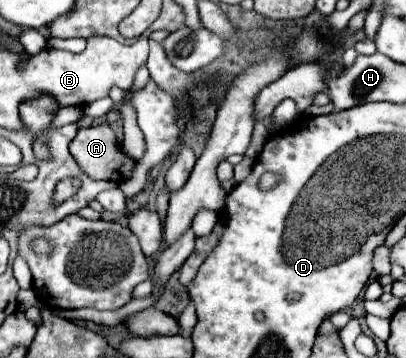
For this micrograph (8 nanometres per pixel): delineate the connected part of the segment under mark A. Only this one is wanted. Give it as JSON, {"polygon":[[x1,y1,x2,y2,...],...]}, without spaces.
{"polygon":[[108,124,80,128,70,142,70,154,92,180,122,184,136,166,136,162,118,148,118,138]]}

